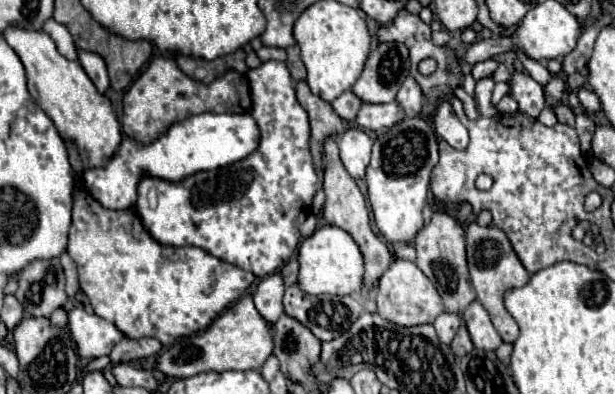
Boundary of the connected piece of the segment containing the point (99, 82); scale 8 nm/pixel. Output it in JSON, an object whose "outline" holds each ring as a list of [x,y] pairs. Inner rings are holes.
{"outline":[[[78,50],[78,62],[82,64],[82,68],[86,70],[88,78],[94,82],[94,86],[104,94],[110,86],[110,80],[108,80],[108,70],[106,70],[106,62],[100,54],[94,54],[94,52],[86,52],[86,50]]]}

